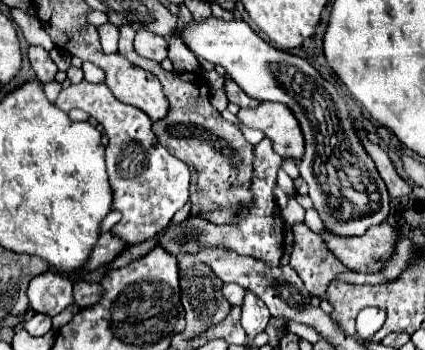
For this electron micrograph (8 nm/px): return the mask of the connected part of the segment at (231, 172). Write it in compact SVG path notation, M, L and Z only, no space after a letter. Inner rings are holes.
M120 25L120 45L118 53L124 53L128 61L140 69L154 73L162 87L164 95L170 101L170 113L162 121L154 123L154 133L160 145L164 145L172 155L182 159L192 171L190 185L190 201L192 215L202 215L216 225L224 225L236 219L236 213L252 203L250 195L250 179L252 179L252 147L244 139L244 135L228 123L212 105L210 105L210 89L204 77L198 73L168 73L150 59L140 57L134 47L134 29L130 25Z

